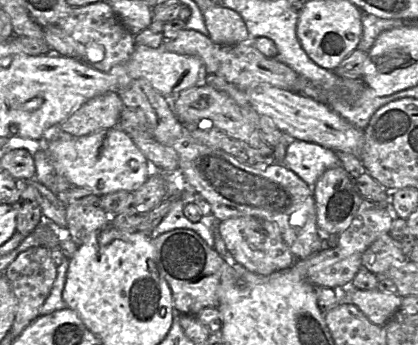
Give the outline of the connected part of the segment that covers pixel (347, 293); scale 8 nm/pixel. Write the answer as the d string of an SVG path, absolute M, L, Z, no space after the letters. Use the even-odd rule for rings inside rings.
M352 284L341 288L335 287L339 302L353 304L377 326L384 326L401 308L402 297L397 294L383 293L377 289L359 290Z

